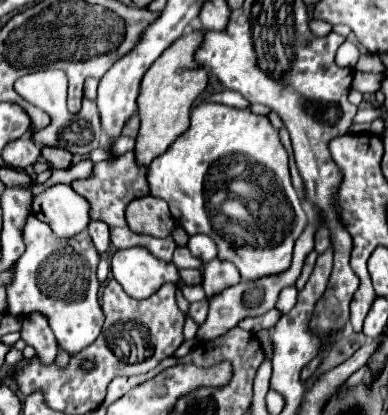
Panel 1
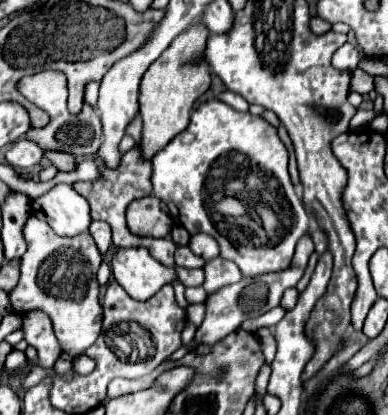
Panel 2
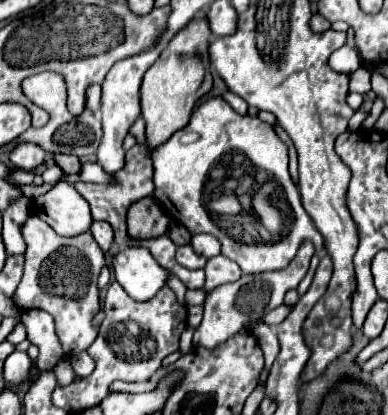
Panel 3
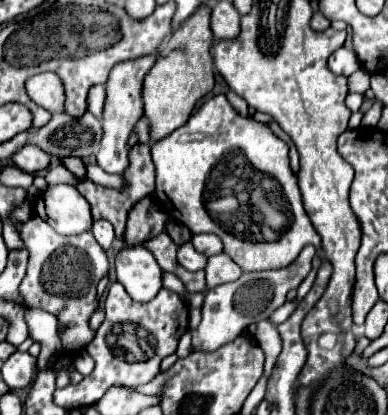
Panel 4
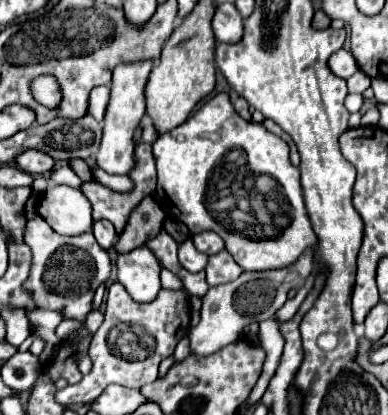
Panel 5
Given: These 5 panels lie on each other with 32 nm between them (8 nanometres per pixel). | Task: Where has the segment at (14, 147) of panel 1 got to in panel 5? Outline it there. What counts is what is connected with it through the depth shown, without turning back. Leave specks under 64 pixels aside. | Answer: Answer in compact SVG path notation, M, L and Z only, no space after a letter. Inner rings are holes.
M32 150L32 152L24 152L16 158L16 164L20 170L32 174L32 176L42 176L54 170L54 158L50 158L48 154L40 152L40 150Z

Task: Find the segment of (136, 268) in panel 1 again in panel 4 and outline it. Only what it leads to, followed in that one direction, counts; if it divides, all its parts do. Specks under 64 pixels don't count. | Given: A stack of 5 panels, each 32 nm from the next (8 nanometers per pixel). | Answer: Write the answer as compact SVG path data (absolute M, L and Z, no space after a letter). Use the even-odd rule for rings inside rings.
M144 246L122 250L116 256L116 278L132 300L150 302L162 288L162 268Z

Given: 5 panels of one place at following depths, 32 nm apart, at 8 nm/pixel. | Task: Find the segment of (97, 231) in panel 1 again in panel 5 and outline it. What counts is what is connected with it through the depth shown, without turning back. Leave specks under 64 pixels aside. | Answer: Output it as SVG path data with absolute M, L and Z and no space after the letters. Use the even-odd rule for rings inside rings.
M96 220L92 232L104 250L108 250L116 240L116 230L114 230L112 222L108 222L108 220Z

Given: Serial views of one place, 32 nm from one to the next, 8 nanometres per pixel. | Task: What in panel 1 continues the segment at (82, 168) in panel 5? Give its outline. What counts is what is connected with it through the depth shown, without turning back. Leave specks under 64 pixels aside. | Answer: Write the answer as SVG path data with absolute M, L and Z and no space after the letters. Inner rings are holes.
M42 148L42 158L46 158L54 168L68 170L72 166L72 154L60 148Z

